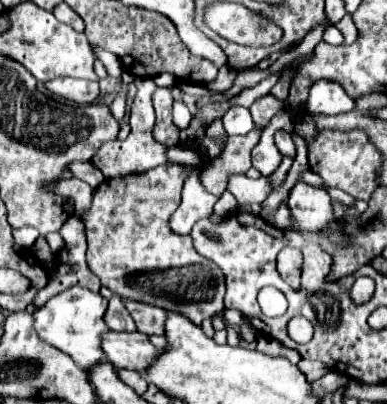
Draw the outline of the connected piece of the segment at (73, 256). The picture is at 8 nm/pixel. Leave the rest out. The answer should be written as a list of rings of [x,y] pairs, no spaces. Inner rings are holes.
[[[72,215],[62,225],[60,235],[64,239],[64,247],[60,249],[60,265],[50,273],[48,287],[40,289],[34,297],[34,305],[40,307],[48,297],[54,297],[62,289],[68,289],[72,285],[82,285],[92,291],[100,291],[100,281],[92,275],[92,271],[86,267],[86,237],[84,237],[84,225],[82,221]]]

